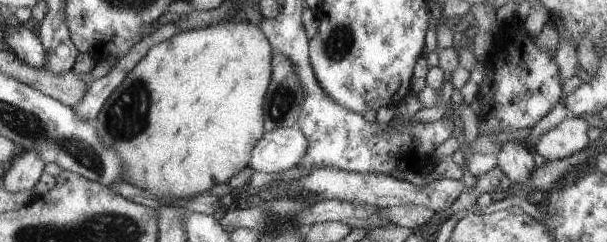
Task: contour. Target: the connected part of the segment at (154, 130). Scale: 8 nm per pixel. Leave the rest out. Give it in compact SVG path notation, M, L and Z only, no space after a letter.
M234 18L232 21L215 27L188 29L153 45L147 54L127 73L121 84L110 94L94 120L99 139L109 149L116 150L123 159L123 180L132 184L132 186L142 188L144 192L149 192L156 198L162 199L164 196L187 198L202 192L209 193L210 188L214 188L216 184L228 183L228 180L234 174L238 174L244 166L248 166L251 161L250 152L253 152L257 142L261 140L262 134L264 134L265 122L262 122L262 102L265 102L265 98L268 96L273 72L273 52L272 42L266 36L265 31L242 18Z

